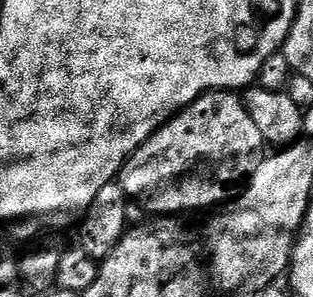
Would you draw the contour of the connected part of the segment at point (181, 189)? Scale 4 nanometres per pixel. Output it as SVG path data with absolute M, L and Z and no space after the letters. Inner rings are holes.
M211 90L178 111L155 134L148 136L148 140L144 140L144 144L140 144L140 148L136 148L133 156L122 165L116 181L131 203L139 202L144 209L151 210L151 215L182 216L185 210L202 210L205 206L217 207L225 203L253 177L265 157L263 136L252 116L248 116L245 101L229 90Z

